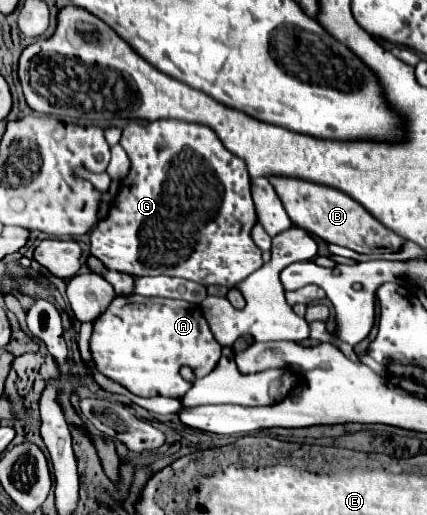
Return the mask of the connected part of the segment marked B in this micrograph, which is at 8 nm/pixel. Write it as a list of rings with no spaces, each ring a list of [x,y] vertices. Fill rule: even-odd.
[[[270,177],[282,205],[292,219],[294,225],[318,235],[320,239],[346,245],[358,253],[382,253],[400,247],[400,237],[386,229],[380,221],[376,221],[360,203],[352,197],[344,195],[338,189],[316,185],[302,179],[288,179],[288,177]]]

